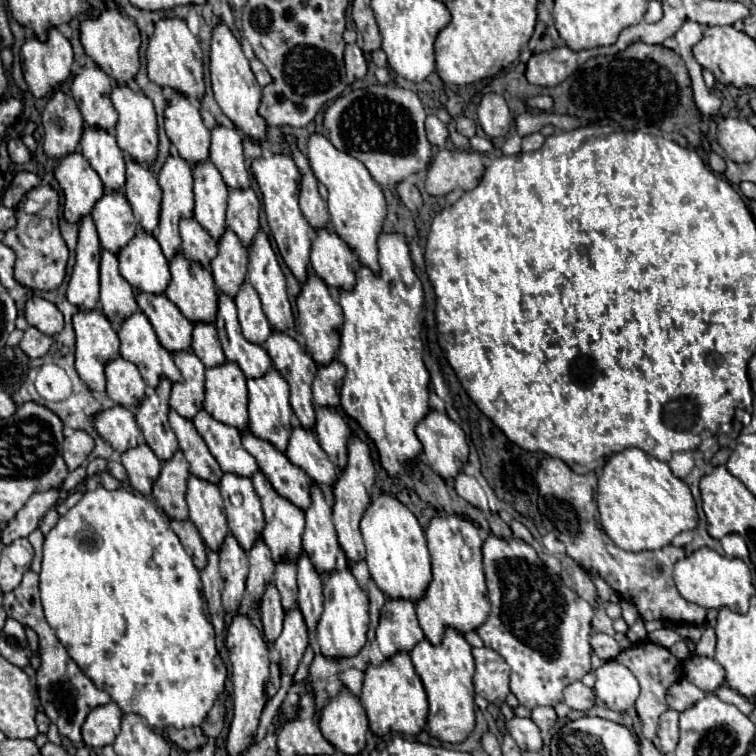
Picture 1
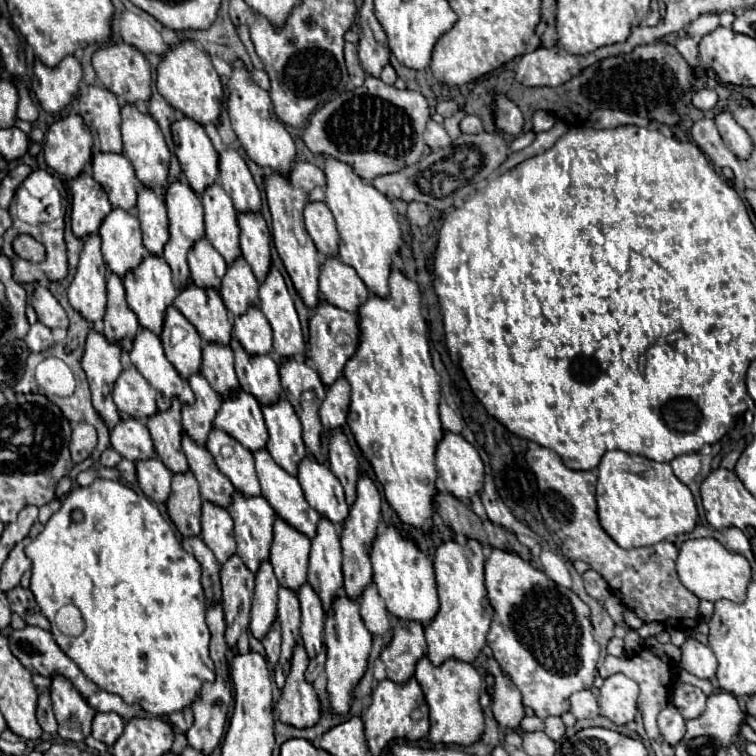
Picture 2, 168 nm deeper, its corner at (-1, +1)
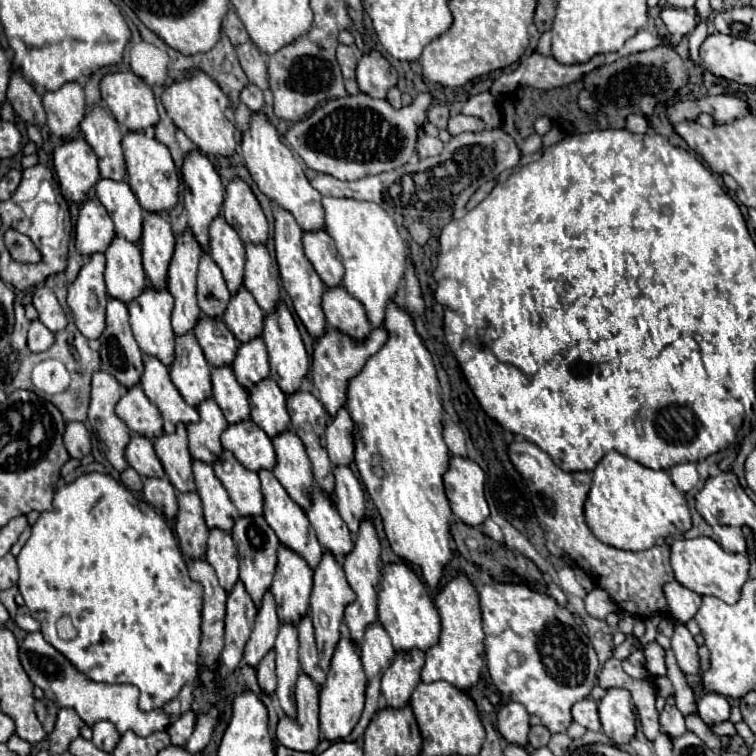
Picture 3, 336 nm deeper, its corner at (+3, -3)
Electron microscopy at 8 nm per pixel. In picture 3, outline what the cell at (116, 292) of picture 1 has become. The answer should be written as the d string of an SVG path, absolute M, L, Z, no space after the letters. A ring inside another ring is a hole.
M109 299L107 329L101 335L101 369L113 375L123 387L139 385L143 375L141 349L129 327L129 313L123 301Z

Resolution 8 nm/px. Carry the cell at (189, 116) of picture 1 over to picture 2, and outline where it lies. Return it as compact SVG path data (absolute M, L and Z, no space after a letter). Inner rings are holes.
M183 117L171 125L175 155L195 193L201 193L217 179L217 151L207 137L203 125L191 117Z

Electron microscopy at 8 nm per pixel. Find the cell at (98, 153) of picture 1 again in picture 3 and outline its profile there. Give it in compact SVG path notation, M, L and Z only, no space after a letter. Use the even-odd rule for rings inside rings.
M101 179L95 185L95 195L113 219L117 235L123 235L123 239L139 245L143 209L137 203L137 197L133 195L131 187L125 181Z

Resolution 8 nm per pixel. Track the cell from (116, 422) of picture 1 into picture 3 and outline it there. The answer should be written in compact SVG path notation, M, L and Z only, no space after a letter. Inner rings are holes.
M137 433L131 435L131 441L125 449L125 457L127 457L129 465L135 471L139 471L141 477L157 477L157 479L167 477L157 453L155 453L153 441L143 435L137 435ZM161 471L163 471L163 475L161 475Z

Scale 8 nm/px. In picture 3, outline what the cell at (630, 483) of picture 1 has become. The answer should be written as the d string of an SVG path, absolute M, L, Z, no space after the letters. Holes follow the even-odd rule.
M609 451L593 469L585 521L599 541L627 551L649 549L661 537L683 535L691 529L685 495L675 489L667 471L653 471L617 451Z

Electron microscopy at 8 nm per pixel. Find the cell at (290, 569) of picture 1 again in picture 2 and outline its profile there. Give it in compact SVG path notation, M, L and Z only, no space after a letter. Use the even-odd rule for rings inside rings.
M279 587L279 611L277 619L281 623L281 633L283 633L283 647L281 647L281 657L275 665L275 683L281 689L285 673L289 669L291 661L291 651L293 645L299 639L299 619L301 619L301 609L299 609L299 599L297 593L289 587Z

